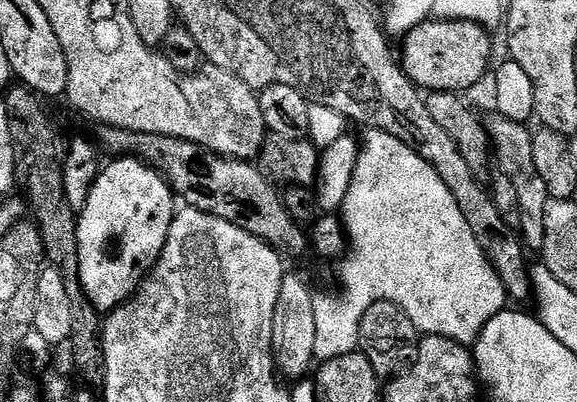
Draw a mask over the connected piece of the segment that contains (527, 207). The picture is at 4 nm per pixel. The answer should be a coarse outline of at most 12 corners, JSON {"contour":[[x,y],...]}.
{"contour":[[489,116],[496,161],[512,180],[515,228],[529,250],[545,244],[546,183],[527,124]]}

